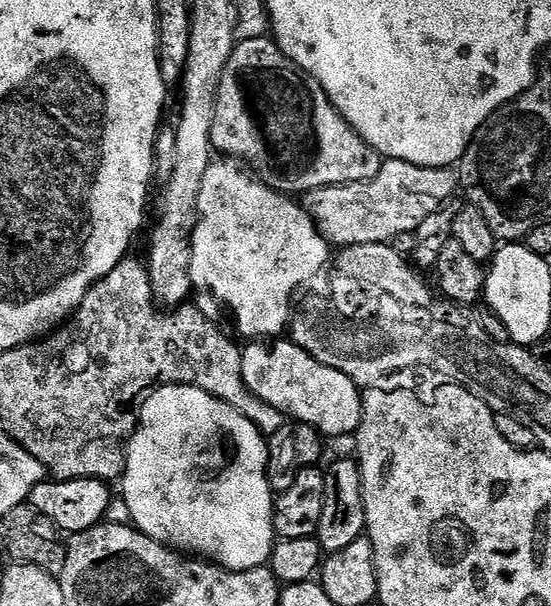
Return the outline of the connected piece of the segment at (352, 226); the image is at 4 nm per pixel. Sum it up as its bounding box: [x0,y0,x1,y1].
[303,160,459,246]

